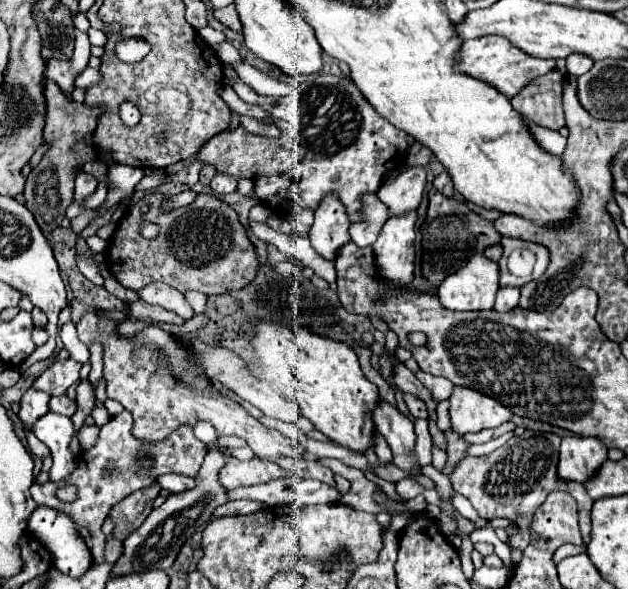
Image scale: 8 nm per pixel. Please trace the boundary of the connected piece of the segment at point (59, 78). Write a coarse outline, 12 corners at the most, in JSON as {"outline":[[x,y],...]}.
{"outline":[[75,33],[69,61],[49,59],[47,77],[63,93],[73,93],[75,77],[87,69],[87,33]]}

